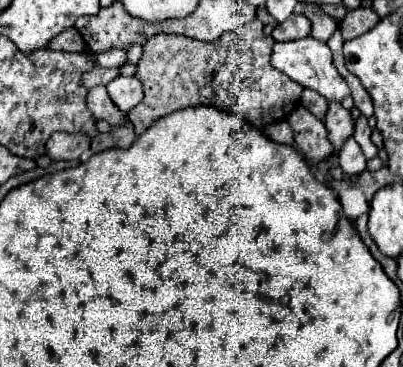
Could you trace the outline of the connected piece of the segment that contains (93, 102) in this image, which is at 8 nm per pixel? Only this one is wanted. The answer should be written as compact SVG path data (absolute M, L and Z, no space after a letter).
M94 86L88 90L88 96L86 96L86 104L88 104L88 110L90 114L96 118L96 120L106 120L108 124L112 126L118 126L124 118L124 112L120 112L114 102L110 100L108 92L104 86Z

